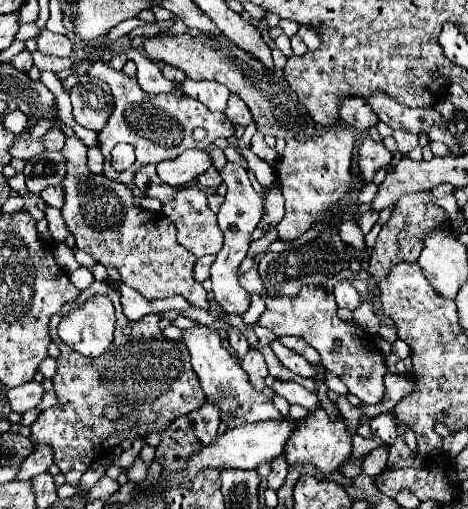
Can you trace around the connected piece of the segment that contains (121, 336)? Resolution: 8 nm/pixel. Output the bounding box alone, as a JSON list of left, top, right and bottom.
[31,282,207,486]

